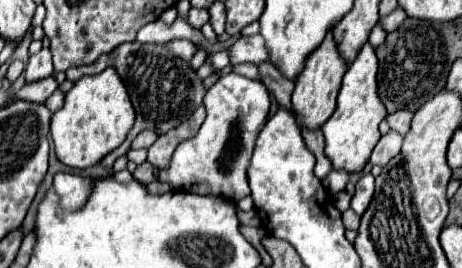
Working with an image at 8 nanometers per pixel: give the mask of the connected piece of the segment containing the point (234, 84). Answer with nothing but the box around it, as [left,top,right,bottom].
[159,71,269,201]

